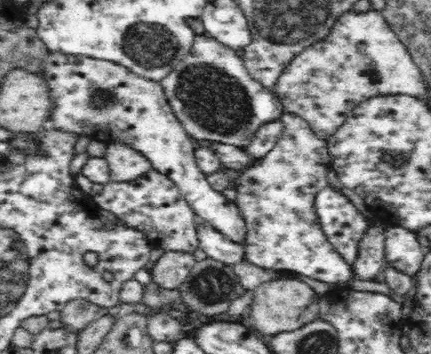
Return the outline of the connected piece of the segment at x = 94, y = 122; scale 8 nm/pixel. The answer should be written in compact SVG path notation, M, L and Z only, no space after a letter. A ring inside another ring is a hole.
M55 52L46 58L46 69L42 74L50 83L54 101L58 105L48 128L69 130L105 144L131 144L149 158L157 172L177 185L198 220L207 223L232 243L242 244L245 241L247 222L239 204L235 200L229 201L221 191L213 188L199 168L195 158L198 142L190 137L173 113L163 84L141 78L111 62L63 56L63 53Z

